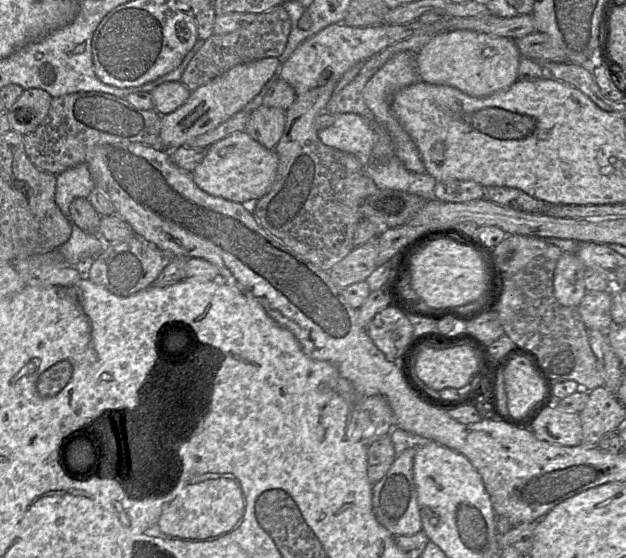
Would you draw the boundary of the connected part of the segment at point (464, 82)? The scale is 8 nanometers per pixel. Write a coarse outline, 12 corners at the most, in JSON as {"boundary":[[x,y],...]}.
{"boundary":[[438,34],[416,54],[421,81],[486,97],[518,80],[515,40]]}

